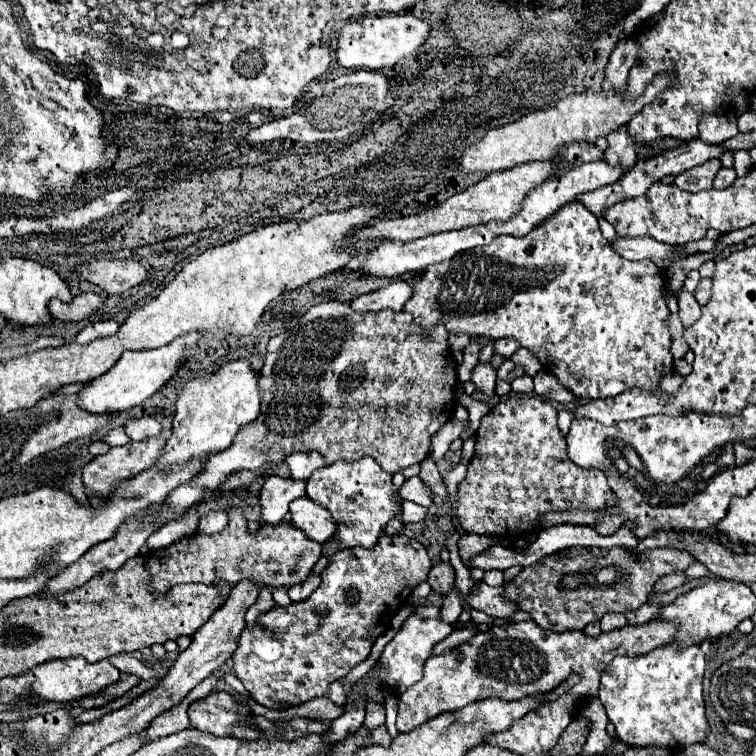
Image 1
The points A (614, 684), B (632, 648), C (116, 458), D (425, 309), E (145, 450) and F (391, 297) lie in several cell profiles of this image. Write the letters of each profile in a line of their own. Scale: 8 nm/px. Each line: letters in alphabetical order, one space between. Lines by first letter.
A
B
C E
D
F

